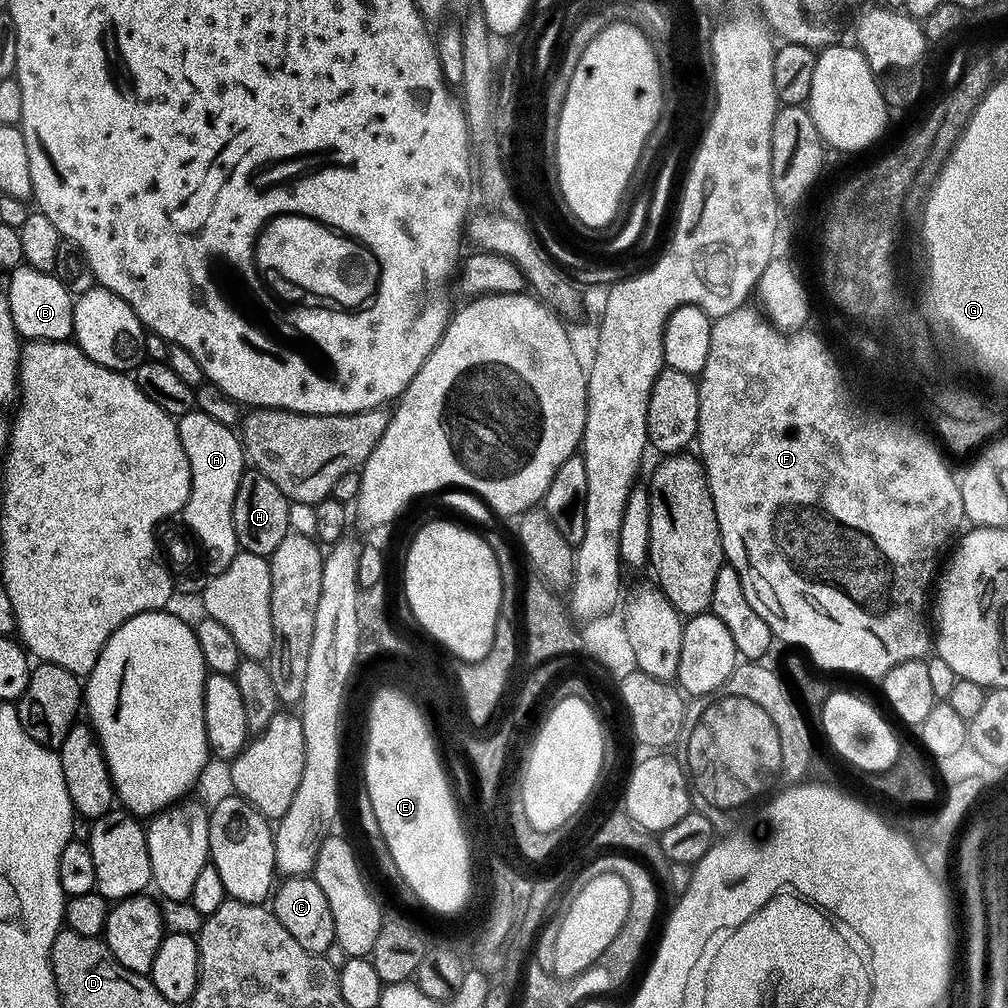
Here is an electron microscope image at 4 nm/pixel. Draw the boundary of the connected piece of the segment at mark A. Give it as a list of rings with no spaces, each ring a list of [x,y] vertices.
[[[195,410],[179,417],[176,429],[182,438],[182,450],[186,450],[192,475],[190,494],[184,504],[182,519],[202,553],[202,564],[207,575],[214,577],[222,574],[226,566],[230,566],[238,551],[234,528],[234,502],[235,495],[238,494],[239,480],[246,469],[244,445],[229,425],[214,422],[214,418]]]

